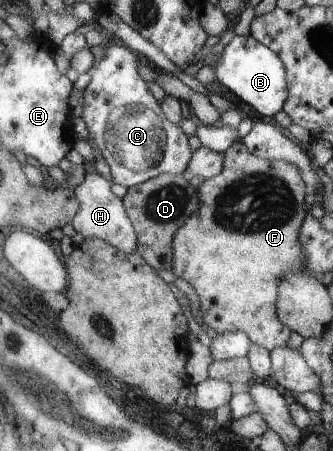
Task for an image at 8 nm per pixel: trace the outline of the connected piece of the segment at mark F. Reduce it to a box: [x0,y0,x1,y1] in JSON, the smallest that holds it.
[172,139,307,353]

